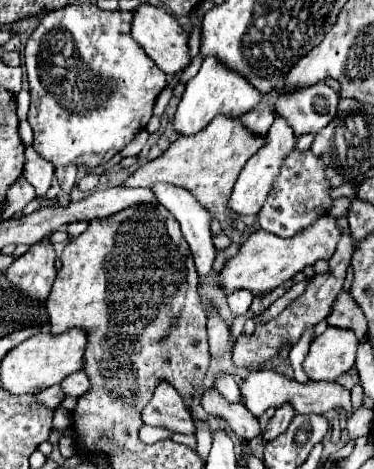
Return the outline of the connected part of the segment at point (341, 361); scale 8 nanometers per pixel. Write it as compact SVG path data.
M329 327L321 337L313 339L303 371L311 381L337 381L353 367L357 345L353 331Z

